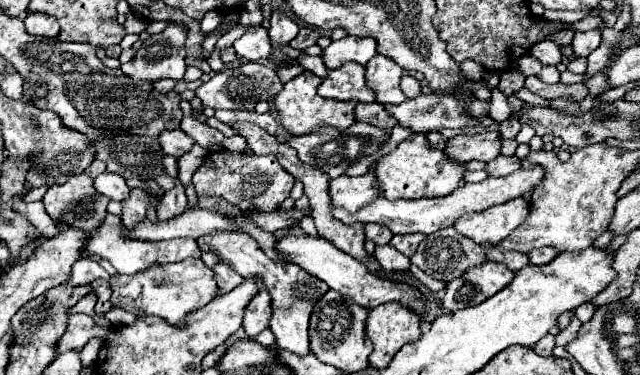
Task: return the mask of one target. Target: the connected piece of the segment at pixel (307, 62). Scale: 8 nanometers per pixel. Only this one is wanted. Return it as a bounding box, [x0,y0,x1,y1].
[295,55,327,77]

